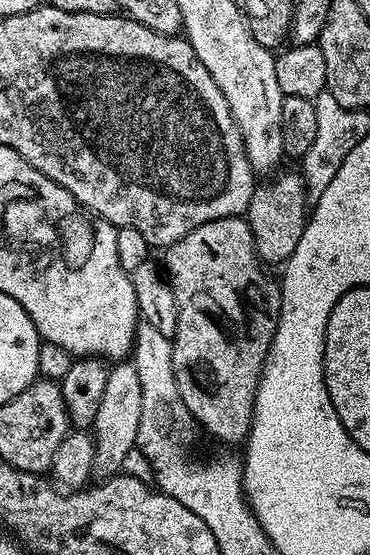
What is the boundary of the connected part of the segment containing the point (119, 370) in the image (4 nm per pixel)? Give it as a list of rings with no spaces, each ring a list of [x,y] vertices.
[[[117,361],[109,367],[107,386],[103,392],[103,402],[91,428],[95,445],[94,472],[108,477],[120,472],[123,457],[135,450],[139,433],[139,417],[143,414],[143,389],[139,386],[139,373],[132,361]]]

